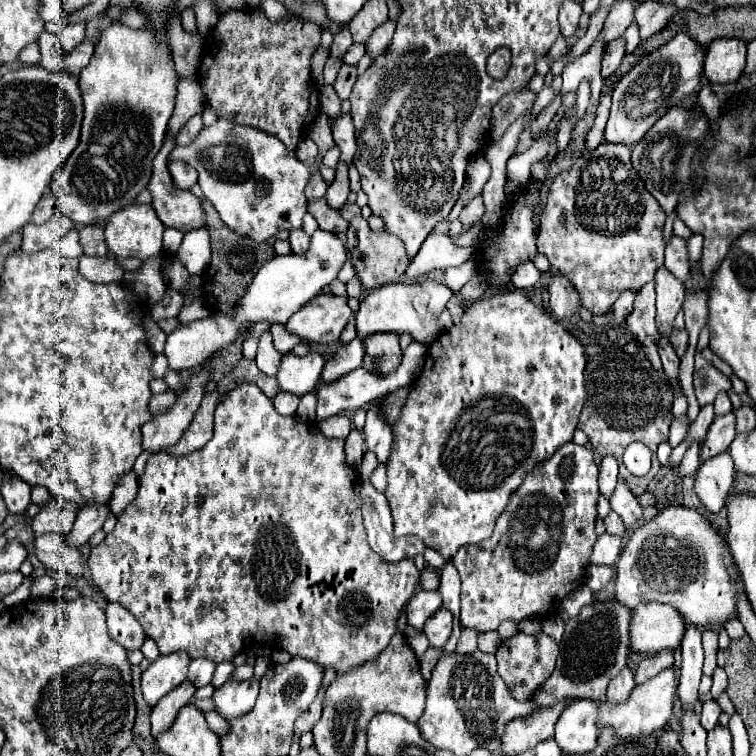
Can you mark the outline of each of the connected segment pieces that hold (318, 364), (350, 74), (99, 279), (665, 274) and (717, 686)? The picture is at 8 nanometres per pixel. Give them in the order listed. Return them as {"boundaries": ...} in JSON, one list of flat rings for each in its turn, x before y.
{"boundaries":[[[313,350,307,356,295,356,291,352,283,354,275,376,279,382,279,390,299,398,313,392,321,378,323,364,323,356]],[[343,64,341,70,339,70,339,76,335,80,335,92,341,100,347,100,349,94,351,94,351,88,357,80,357,66,349,66,349,64]],[[81,256,79,258,79,274,95,284,111,284,119,282,125,274,125,270,111,258,91,258]],[[659,268,659,272,655,274,655,290,657,290,657,324,661,324,663,328,659,332,661,336,669,338,673,330,673,320,683,304,685,284,675,280,667,268]],[[715,668,713,672,713,686,711,686,711,696,717,700,717,696,727,688,727,674,723,668]]]}

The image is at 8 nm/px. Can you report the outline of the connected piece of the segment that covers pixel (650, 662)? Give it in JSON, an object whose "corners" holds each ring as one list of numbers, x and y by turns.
{"corners":[[659,650,657,654,641,660,641,664,635,670,635,682,643,684,645,680,657,676,659,672,673,666,673,652,671,650]]}

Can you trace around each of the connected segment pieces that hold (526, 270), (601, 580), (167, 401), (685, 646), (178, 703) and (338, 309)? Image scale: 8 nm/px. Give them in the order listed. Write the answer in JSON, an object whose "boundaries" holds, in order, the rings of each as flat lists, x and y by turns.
{"boundaries":[[[521,264,517,270,515,270,515,276,511,276,511,282,515,288,519,290,525,290,525,288,533,288,541,278,541,272,531,264]],[[587,566,583,584,589,586,593,592,599,592,609,584,611,578,613,578,613,568,611,566]],[[175,390,153,394,151,402,149,402,149,410,151,412,165,412,165,408,171,408,171,402,175,402,175,398,177,398]],[[685,624,681,650,683,650,683,666,681,666,681,680,679,680,679,698,685,706,693,708,697,702,697,688,699,688,701,666,703,666,701,628,697,628,695,624]],[[185,680,183,684,179,684,179,688,171,690,163,700,159,700,159,704,151,712,151,730,153,732,167,730,173,724,177,712,189,704,193,694,195,694,195,686]],[[319,294,307,308,301,308,287,320,285,328,299,338,307,338,315,344,331,344,339,340,345,324,349,322,353,310,347,304,347,298,333,294]]]}

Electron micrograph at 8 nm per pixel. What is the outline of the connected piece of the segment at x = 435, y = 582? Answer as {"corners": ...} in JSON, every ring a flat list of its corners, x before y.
{"corners":[[425,568,423,572,421,572,421,588,423,590,435,590,437,586,439,586,439,578,437,578,437,574,435,574,435,570,429,570,429,568]]}

